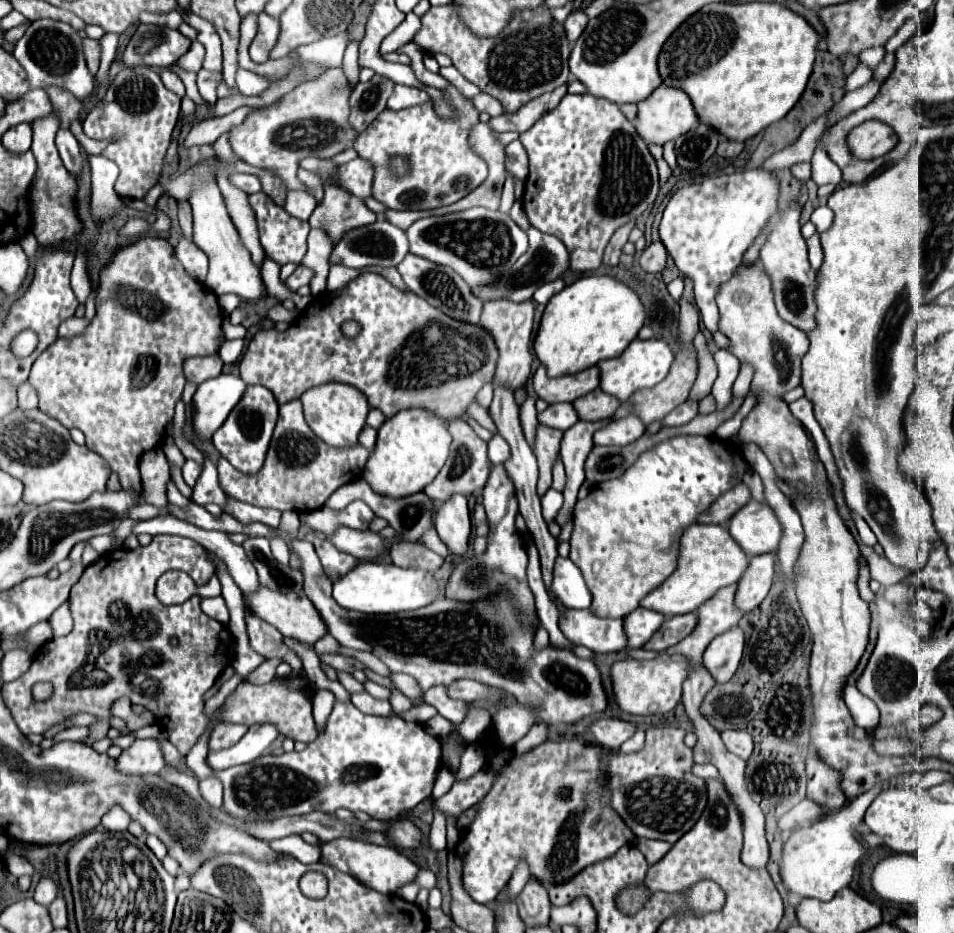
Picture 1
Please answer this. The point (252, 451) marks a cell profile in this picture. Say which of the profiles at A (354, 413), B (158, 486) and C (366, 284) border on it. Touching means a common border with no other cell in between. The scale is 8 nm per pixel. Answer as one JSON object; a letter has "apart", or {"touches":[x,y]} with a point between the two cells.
{"A":"apart","B":"apart","C":{"touches":[266,388]}}

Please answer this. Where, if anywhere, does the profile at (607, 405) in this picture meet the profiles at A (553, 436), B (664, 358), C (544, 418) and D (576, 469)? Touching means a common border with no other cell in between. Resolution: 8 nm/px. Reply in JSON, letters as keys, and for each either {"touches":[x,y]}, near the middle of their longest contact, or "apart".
{"A":"apart","B":{"touches":[609,394]},"C":{"touches":[575,411]},"D":{"touches":[594,421]}}

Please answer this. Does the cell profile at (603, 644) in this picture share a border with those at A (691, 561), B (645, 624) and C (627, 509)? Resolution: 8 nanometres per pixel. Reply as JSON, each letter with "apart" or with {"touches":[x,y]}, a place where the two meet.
{"A":"apart","B":{"touches":[624,633]},"C":{"touches":[603,617]}}

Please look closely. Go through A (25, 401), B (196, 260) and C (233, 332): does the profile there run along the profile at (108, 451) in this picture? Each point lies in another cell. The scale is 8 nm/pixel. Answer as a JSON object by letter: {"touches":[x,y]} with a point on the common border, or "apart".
{"A":{"touches":[36,392]},"B":{"touches":[185,269]},"C":{"touches":[222,324]}}

